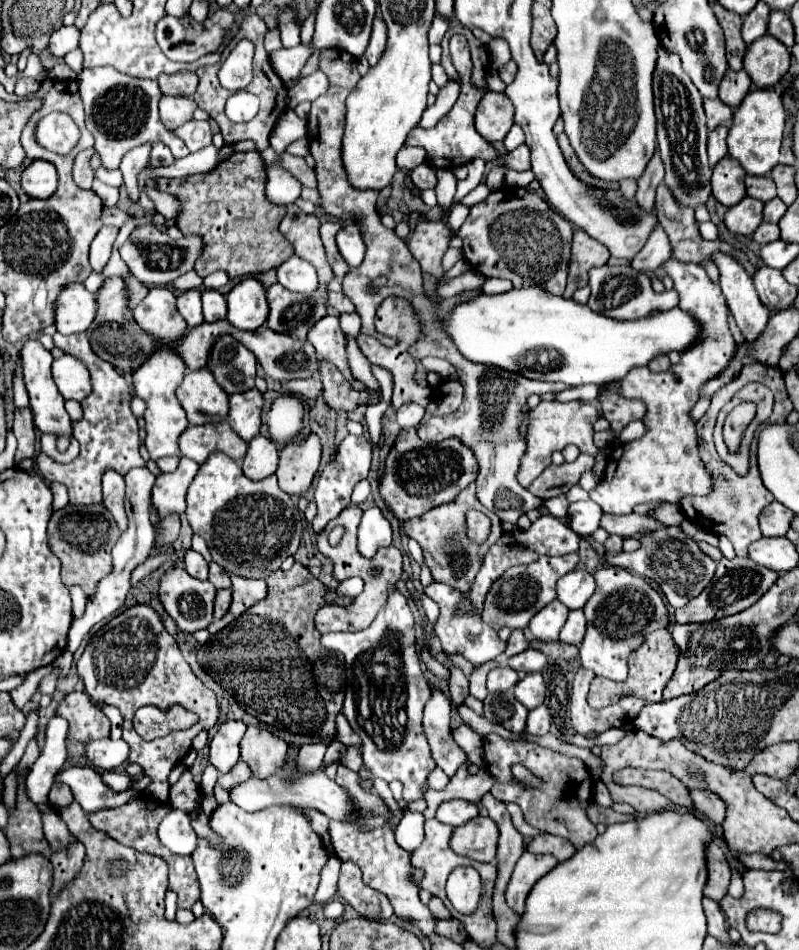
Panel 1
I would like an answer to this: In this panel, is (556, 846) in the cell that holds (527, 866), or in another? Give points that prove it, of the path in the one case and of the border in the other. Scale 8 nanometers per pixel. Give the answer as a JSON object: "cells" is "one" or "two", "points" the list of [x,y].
{"cells":"two","points":[[526,851],[542,855],[550,854],[551,856],[554,856],[560,863]]}

